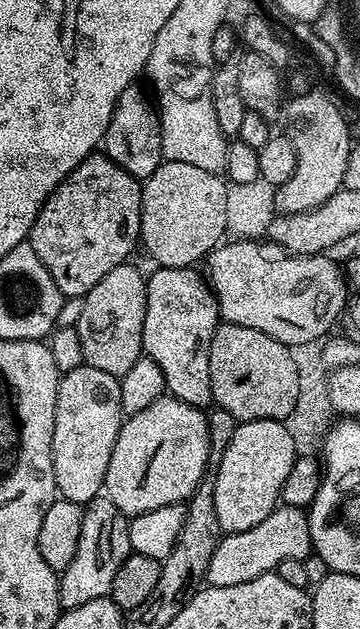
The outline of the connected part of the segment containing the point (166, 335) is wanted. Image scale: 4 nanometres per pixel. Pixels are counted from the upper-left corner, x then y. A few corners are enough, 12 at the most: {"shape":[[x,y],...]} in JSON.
{"shape":[[194,267],[147,276],[143,355],[170,395],[212,403],[221,323]]}

